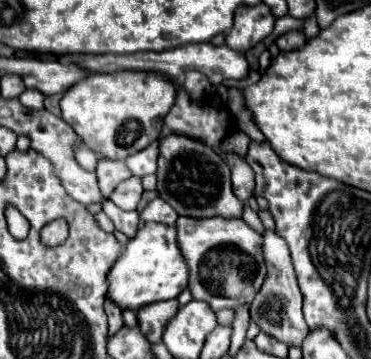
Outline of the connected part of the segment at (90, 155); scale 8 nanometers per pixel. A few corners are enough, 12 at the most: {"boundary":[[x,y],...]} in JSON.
{"boundary":[[83,143],[75,145],[77,163],[95,171],[97,155],[91,149],[85,149]]}

